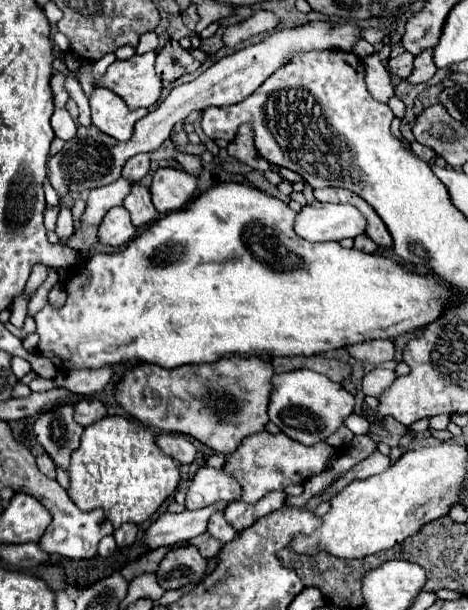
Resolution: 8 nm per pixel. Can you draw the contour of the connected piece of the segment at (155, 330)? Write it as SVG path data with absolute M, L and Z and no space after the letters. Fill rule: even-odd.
M223 183L207 189L201 193L187 209L167 213L157 223L151 223L141 235L137 235L123 251L117 253L95 253L89 257L89 261L81 269L73 269L67 283L67 301L63 307L55 309L51 303L47 303L37 315L37 335L39 345L37 351L41 355L47 355L55 361L55 367L59 371L75 371L75 369L101 369L107 365L117 365L123 361L145 361L155 363L165 369L181 367L187 363L213 363L221 357L279 357L279 355L321 355L351 343L363 343L369 339L393 339L403 333L411 333L419 327L425 327L427 323L435 321L443 307L451 301L451 289L443 285L441 281L435 281L433 275L417 275L405 271L395 261L381 257L381 255L369 255L357 249L343 249L337 241L325 241L325 243L311 243L303 241L303 237L295 235L289 237L285 231L293 229L297 213L277 197L271 197L259 189L251 189L247 185L239 183Z

